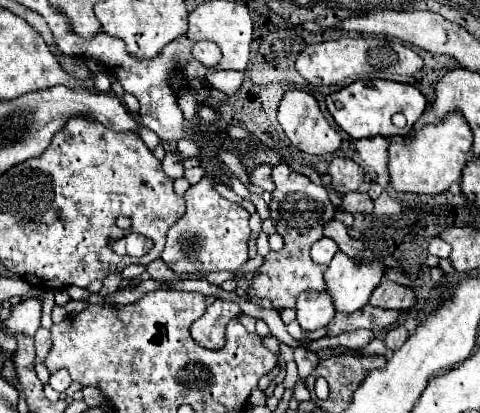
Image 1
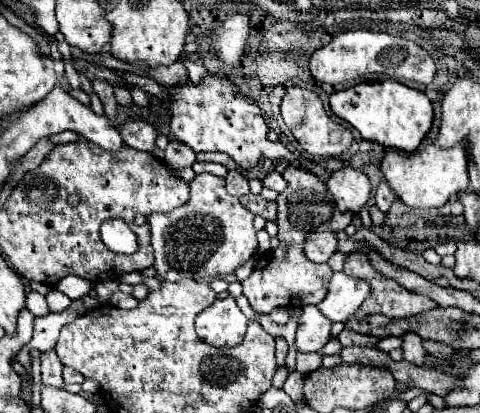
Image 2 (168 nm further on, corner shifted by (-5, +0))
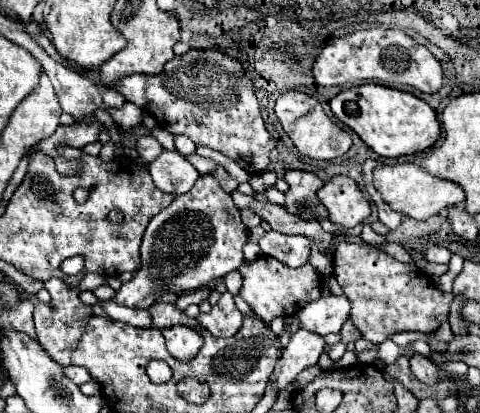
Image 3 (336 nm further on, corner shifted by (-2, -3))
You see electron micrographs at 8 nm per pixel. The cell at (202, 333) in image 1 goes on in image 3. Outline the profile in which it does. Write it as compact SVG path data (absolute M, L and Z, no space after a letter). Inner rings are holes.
M225 292L221 296L221 300L211 308L209 314L199 314L197 320L201 322L201 326L215 338L231 338L235 336L235 332L239 332L241 324L243 324L243 314L235 308L233 296L229 292Z

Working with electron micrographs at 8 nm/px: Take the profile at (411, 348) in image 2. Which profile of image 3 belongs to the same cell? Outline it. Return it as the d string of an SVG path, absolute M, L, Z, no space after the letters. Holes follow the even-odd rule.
M413 354L409 358L409 366L411 366L411 372L425 384L435 384L437 378L439 378L439 370L437 366L427 358L427 356L421 356L421 354Z

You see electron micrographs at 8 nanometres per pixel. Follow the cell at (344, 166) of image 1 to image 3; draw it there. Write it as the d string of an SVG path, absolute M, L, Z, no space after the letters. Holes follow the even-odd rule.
M349 176L331 178L319 192L319 200L329 210L329 220L353 228L371 214L371 206L361 194L359 186Z

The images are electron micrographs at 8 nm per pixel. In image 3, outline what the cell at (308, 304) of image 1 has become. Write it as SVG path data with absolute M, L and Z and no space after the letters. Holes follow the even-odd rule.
M305 328L297 330L275 366L273 380L277 382L277 388L283 390L291 380L297 378L301 370L317 364L323 350L325 350L323 336L317 336L315 332L309 332Z

